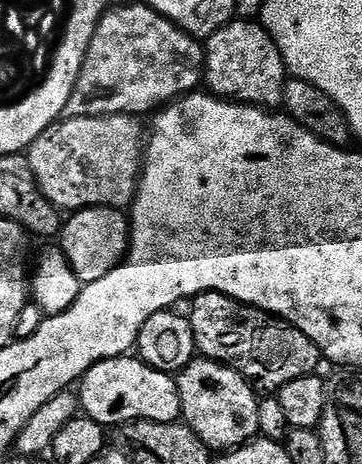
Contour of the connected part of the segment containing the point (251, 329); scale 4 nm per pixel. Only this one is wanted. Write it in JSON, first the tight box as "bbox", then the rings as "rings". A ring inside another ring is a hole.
{"bbox":[193,297,321,397],"rings":[[[230,297],[223,303],[223,315],[217,317],[215,327],[219,327],[219,341],[213,337],[209,337],[209,329],[207,329],[207,337],[205,333],[193,333],[193,338],[197,345],[209,345],[213,347],[211,351],[215,353],[223,353],[223,367],[228,367],[230,363],[245,363],[241,376],[245,378],[253,373],[255,379],[250,379],[249,384],[253,386],[258,396],[263,397],[265,393],[269,395],[276,394],[277,390],[295,379],[308,377],[314,374],[318,363],[321,363],[321,356],[314,344],[307,339],[302,332],[285,322],[272,318],[266,313],[263,317],[259,317],[258,310],[252,309],[249,305],[242,305],[241,302],[231,299]],[[217,343],[223,343],[223,347],[219,349]],[[259,351],[261,351],[261,365],[253,363],[259,361]],[[255,353],[255,357],[253,357]]]}

